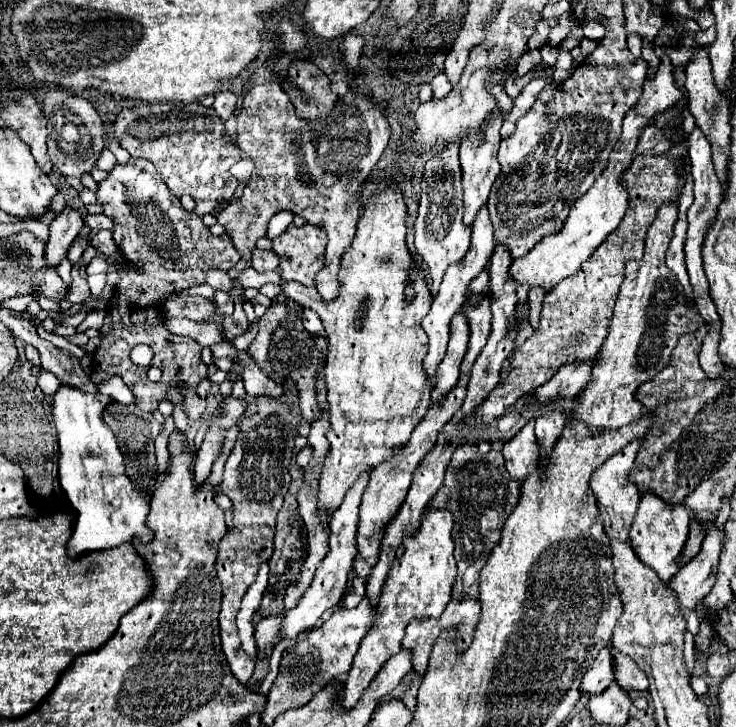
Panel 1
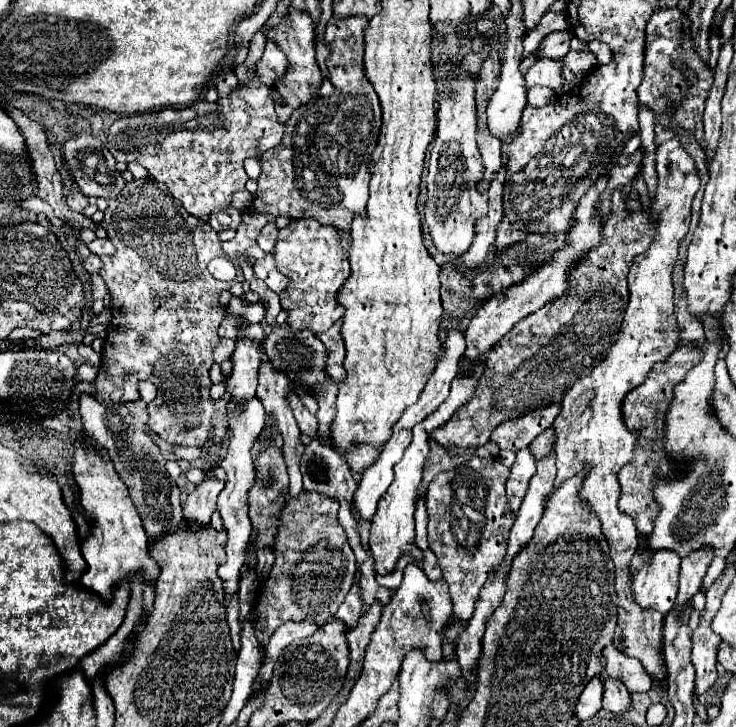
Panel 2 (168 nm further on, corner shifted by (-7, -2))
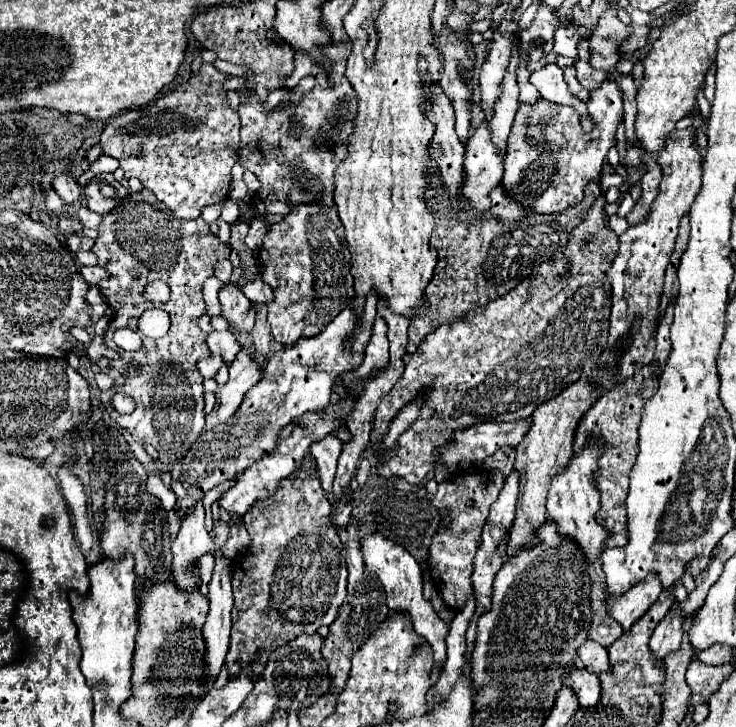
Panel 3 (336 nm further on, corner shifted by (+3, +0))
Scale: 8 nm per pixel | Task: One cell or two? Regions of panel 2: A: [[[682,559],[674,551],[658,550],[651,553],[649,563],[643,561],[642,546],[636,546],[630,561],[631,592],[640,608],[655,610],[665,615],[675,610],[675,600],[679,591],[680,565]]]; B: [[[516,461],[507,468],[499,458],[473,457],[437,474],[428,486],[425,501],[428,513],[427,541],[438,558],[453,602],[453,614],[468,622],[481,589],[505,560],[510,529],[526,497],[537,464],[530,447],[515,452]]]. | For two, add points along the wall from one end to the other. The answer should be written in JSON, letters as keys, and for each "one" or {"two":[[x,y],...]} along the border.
{"A":"one","B":{"two":[[511,468],[505,484],[505,493],[508,509],[516,514]]}}

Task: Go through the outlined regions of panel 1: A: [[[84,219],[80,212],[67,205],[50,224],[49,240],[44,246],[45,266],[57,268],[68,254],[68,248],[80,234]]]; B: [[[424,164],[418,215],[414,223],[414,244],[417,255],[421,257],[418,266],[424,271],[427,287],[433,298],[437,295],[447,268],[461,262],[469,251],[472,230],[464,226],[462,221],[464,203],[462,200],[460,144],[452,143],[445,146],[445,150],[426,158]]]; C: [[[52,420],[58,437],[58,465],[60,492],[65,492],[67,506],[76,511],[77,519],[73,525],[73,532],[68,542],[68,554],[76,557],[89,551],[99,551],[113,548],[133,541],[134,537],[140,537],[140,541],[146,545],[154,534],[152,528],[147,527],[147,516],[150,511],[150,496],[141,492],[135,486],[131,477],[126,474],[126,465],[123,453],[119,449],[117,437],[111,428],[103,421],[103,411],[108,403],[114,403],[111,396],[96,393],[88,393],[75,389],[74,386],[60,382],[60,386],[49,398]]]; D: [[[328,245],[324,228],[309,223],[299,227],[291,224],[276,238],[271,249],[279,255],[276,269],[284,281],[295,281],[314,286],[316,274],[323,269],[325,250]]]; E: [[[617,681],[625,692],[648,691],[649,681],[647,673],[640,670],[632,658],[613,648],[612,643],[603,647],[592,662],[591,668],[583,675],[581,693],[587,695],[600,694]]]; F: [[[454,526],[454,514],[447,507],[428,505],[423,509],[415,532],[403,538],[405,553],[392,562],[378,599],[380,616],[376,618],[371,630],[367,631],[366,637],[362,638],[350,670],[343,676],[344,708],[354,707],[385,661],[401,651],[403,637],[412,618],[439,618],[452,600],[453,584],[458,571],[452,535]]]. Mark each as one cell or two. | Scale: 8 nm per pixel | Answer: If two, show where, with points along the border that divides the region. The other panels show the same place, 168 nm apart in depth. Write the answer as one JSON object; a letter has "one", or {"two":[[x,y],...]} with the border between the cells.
{"A":"one","B":"one","C":"one","D":"one","E":{"two":[[614,649],[611,652],[611,662],[615,680]]},"F":"one"}

